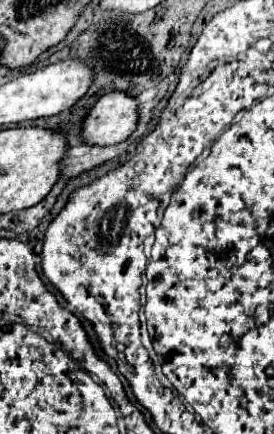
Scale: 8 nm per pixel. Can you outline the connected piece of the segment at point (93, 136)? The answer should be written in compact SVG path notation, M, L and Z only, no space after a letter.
M115 90L99 98L83 122L83 138L93 146L111 146L127 140L139 124L135 96Z

